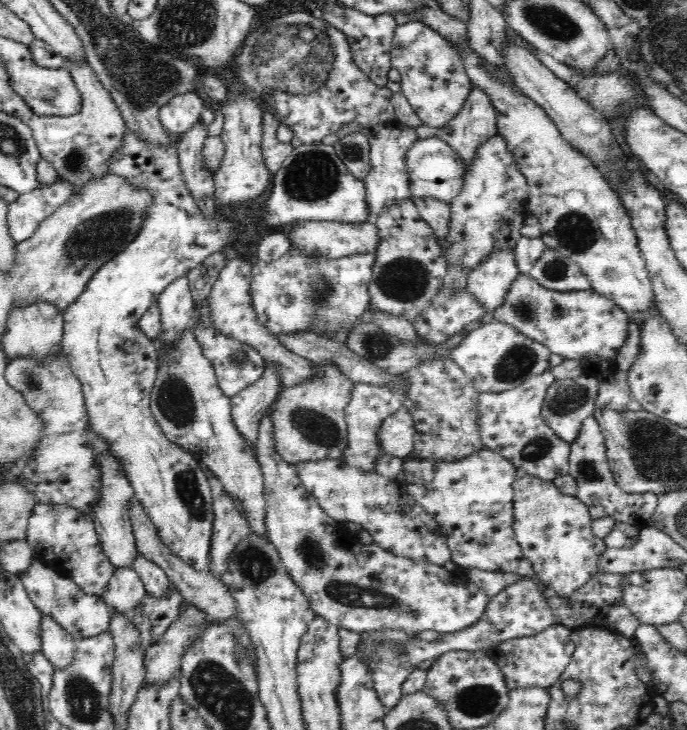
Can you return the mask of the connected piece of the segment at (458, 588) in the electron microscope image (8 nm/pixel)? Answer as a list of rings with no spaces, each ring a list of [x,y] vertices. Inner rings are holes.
[[[271,411],[266,412],[262,417],[259,424],[259,433],[257,438],[255,451],[257,452],[258,462],[261,464],[261,471],[264,475],[264,497],[266,497],[266,534],[267,539],[275,546],[275,549],[280,555],[284,568],[288,571],[290,578],[296,583],[296,587],[304,593],[304,597],[310,601],[310,607],[312,611],[324,618],[328,623],[334,624],[338,628],[344,628],[351,632],[380,632],[380,630],[402,630],[407,634],[414,635],[419,634],[425,630],[434,630],[441,634],[454,634],[454,632],[460,632],[464,628],[470,628],[478,624],[478,620],[482,620],[482,616],[486,614],[486,608],[488,608],[488,595],[484,593],[477,585],[471,582],[470,579],[466,580],[466,576],[462,574],[462,578],[458,578],[458,572],[456,574],[453,571],[448,571],[443,566],[432,564],[427,560],[412,560],[404,556],[394,556],[390,551],[378,546],[376,543],[364,545],[359,541],[346,541],[344,537],[348,532],[345,525],[341,521],[337,521],[335,518],[328,516],[326,511],[319,505],[317,498],[312,496],[306,488],[303,487],[301,480],[298,478],[298,473],[294,464],[288,464],[276,451],[276,439],[274,439],[274,425],[272,424]]]

